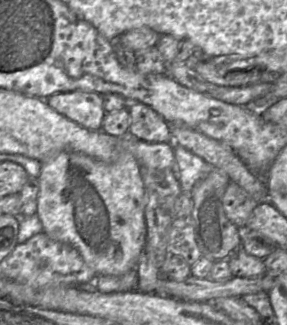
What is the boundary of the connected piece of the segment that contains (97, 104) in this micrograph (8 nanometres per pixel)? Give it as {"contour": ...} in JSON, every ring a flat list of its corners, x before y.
{"contour":[[75,90,55,93,46,102,58,113,87,129,100,130,102,127,106,112,102,96,96,92]]}

